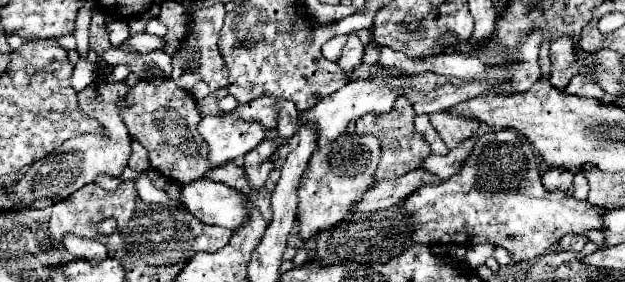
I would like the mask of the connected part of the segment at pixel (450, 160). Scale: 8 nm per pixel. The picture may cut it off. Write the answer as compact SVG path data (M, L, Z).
M468 138L468 140L460 142L460 146L456 146L456 150L450 150L450 152L444 154L444 156L430 154L424 162L420 162L418 168L428 170L430 174L438 176L440 180L450 178L452 174L456 174L456 172L462 168L462 164L464 164L466 156L470 154L472 146L474 146L474 138Z

